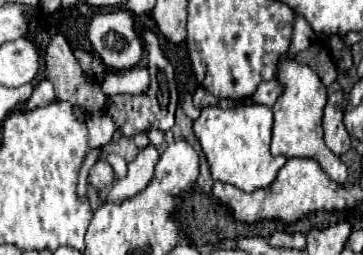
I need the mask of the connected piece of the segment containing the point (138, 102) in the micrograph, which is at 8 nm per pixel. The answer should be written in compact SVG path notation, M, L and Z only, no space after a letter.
M141 30L141 36L145 40L149 64L147 70L151 72L151 86L145 94L141 96L107 96L107 114L113 118L115 128L121 130L123 136L133 138L139 132L147 132L149 128L159 128L159 130L169 130L175 120L175 108L177 108L177 86L175 86L175 76L173 76L173 66L169 60L163 56L157 36L149 30Z

